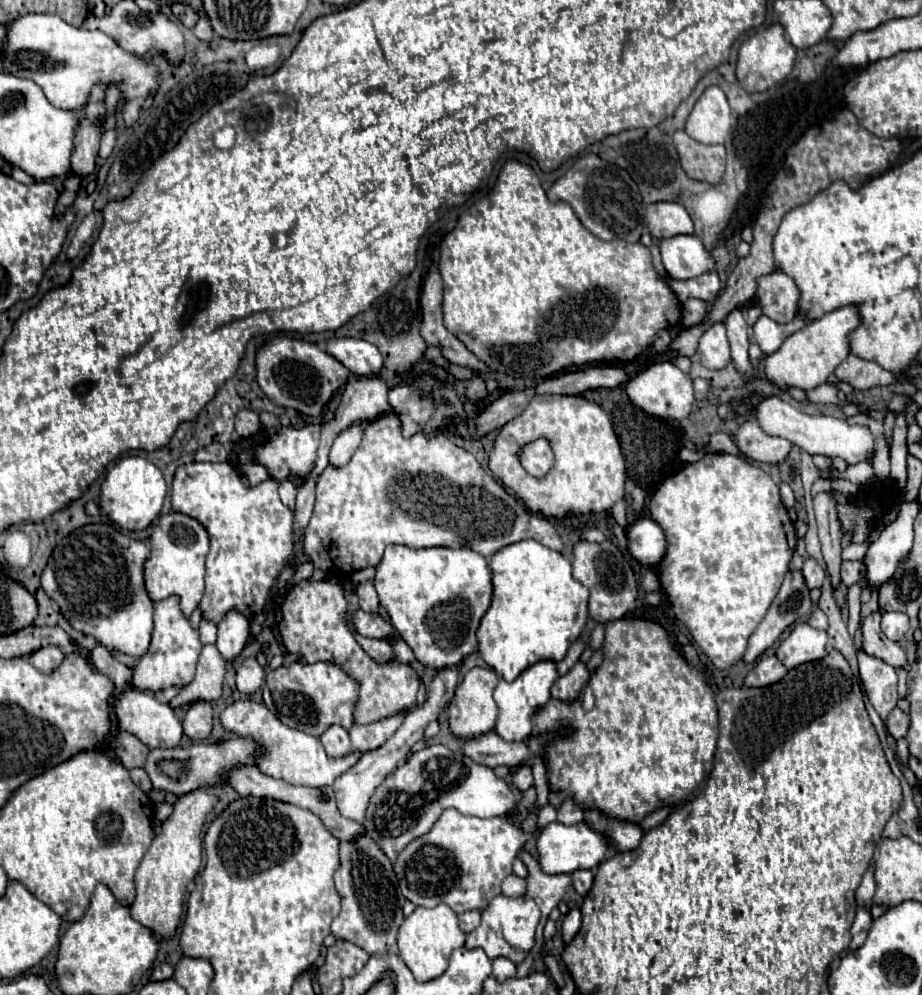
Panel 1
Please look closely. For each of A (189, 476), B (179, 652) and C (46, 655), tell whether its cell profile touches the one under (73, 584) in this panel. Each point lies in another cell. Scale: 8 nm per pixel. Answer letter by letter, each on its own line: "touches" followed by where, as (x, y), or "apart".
A: apart
B: touches (151, 632)
C: apart

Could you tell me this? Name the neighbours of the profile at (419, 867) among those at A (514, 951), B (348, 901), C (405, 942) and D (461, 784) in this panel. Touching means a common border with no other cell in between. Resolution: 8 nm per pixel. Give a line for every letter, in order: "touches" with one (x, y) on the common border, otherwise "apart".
A: touches (491, 900)
B: touches (398, 882)
C: touches (438, 904)
D: touches (438, 818)

